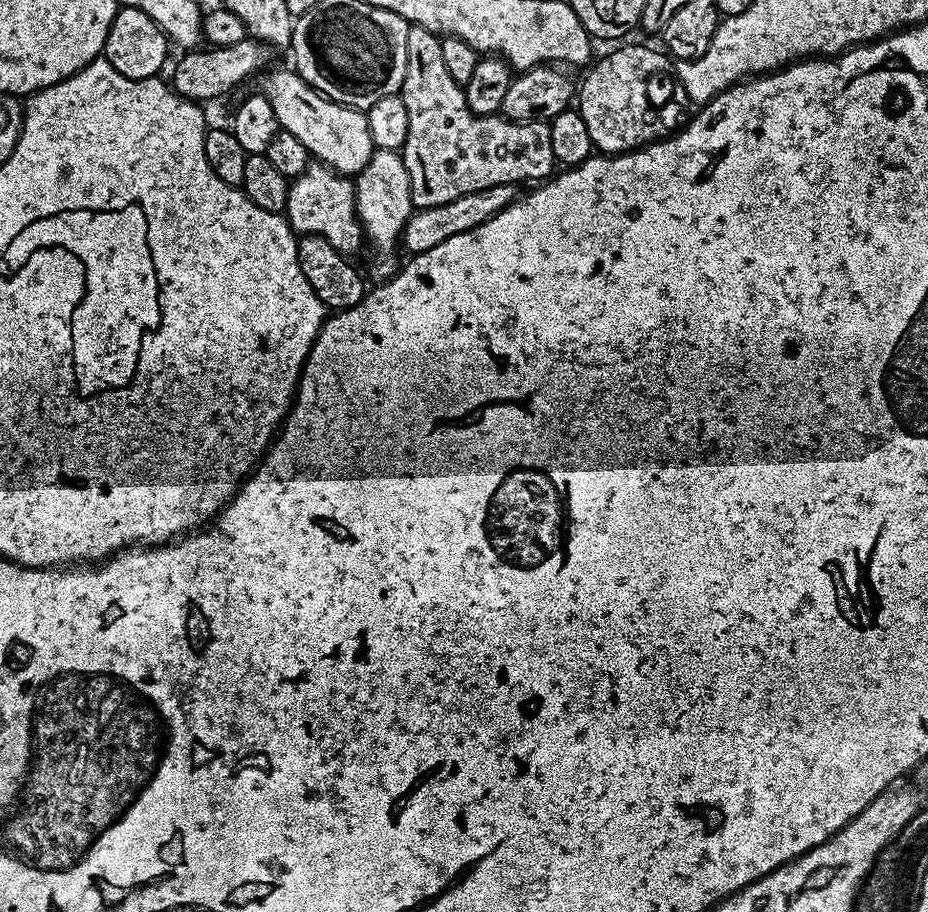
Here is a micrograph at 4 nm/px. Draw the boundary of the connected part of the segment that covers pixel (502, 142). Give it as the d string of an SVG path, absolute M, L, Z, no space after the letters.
M417 24L406 34L406 78L398 95L406 102L406 114L410 118L410 130L406 130L406 142L402 155L406 162L406 174L410 174L412 202L417 209L442 206L462 198L462 194L474 194L474 190L486 190L486 186L503 184L519 185L520 180L540 182L551 177L556 159L550 146L550 130L543 120L529 124L515 124L503 115L475 116L466 106L464 89L450 78L442 63L441 37Z

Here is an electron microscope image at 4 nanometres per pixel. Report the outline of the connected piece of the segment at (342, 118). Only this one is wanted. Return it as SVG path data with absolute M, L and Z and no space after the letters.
M295 70L270 73L264 80L262 95L268 99L270 106L274 106L274 115L277 116L281 129L294 134L294 138L298 138L298 142L306 146L309 157L315 158L319 163L328 165L332 171L349 178L355 177L356 173L366 166L366 162L370 162L374 145L370 138L367 115L361 109L347 108L345 104L328 100L320 92L315 92Z

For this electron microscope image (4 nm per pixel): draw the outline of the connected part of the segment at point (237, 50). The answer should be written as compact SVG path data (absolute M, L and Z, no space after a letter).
M249 36L242 42L236 42L234 46L205 49L202 52L185 51L184 57L177 62L176 69L172 72L170 87L177 96L183 96L185 100L205 102L204 100L212 100L228 93L254 70L268 65L272 56L276 54L271 45L261 44Z

